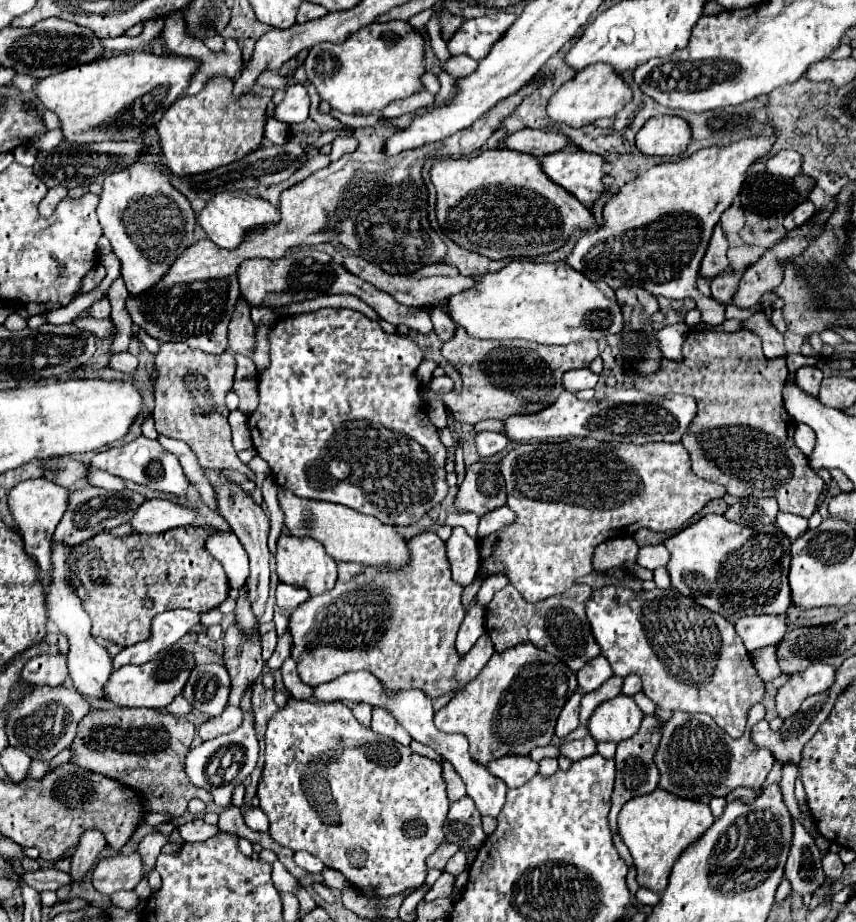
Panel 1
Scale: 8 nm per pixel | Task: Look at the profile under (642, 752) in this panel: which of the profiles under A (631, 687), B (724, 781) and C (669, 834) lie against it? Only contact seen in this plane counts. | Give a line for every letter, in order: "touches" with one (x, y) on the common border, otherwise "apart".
A: apart
B: touches (655, 754)
C: touches (617, 826)

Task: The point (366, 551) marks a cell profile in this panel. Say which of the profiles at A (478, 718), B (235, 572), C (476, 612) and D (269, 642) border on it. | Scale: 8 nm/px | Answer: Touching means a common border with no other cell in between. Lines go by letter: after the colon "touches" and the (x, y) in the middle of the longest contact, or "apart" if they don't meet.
A: apart
B: apart
C: apart
D: apart

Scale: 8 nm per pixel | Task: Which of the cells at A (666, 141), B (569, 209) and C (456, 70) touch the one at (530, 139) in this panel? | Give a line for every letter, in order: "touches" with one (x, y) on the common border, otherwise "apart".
A: apart
B: touches (520, 151)
C: apart

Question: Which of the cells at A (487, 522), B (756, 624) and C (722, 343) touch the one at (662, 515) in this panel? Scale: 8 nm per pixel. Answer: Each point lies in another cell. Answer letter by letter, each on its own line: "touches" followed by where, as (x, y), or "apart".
A: touches (502, 527)
B: apart
C: touches (696, 473)

